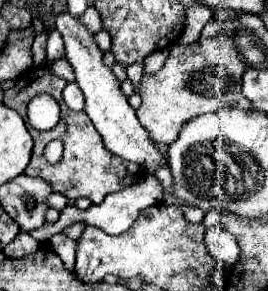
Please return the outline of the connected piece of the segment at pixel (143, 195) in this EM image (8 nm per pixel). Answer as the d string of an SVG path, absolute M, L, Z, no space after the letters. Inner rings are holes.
M147 175L147 179L141 179L139 183L133 183L133 185L125 187L123 191L115 191L115 193L107 195L103 203L91 205L91 207L85 209L85 211L81 211L81 209L77 209L77 207L73 207L73 205L67 205L67 207L61 211L61 217L59 217L57 223L53 223L53 225L47 223L47 225L43 225L43 227L39 227L39 229L35 229L35 231L29 231L29 235L35 237L37 241L49 241L55 233L61 233L69 223L77 223L77 221L81 221L81 223L85 223L85 225L99 227L99 229L103 229L103 231L109 233L109 235L119 235L119 233L127 231L127 229L133 225L133 221L137 219L137 215L139 215L143 209L155 205L155 203L159 203L159 201L163 201L163 185L161 185L161 181L155 179L153 175Z

